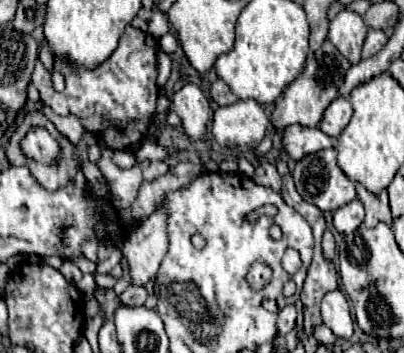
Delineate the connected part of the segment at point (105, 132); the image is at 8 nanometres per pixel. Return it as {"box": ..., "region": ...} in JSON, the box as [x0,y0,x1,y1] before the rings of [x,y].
{"box":[31,26,159,154],"region":[[[127,26],[119,38],[117,50],[97,68],[87,70],[71,62],[69,58],[55,56],[53,68],[63,74],[65,90],[57,92],[51,82],[51,72],[37,60],[31,82],[41,94],[41,102],[51,104],[59,116],[77,116],[85,130],[89,130],[105,148],[123,150],[135,154],[147,138],[147,130],[153,122],[157,102],[157,50],[159,40],[139,28]]]}

